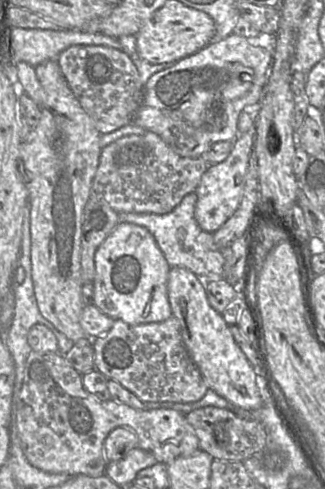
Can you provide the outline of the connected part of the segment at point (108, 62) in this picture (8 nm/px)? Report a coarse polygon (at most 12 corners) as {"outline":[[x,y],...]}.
{"outline":[[76,45],[56,62],[101,134],[133,122],[144,83],[127,53]]}

